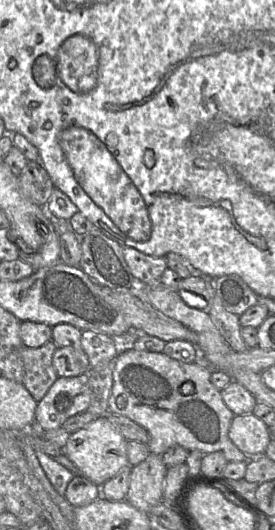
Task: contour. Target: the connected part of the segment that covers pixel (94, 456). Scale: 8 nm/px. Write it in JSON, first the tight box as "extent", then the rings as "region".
{"extent":[62,416,129,486],"region":[[[107,416],[98,417],[82,429],[71,433],[62,451],[82,471],[84,477],[97,486],[102,486],[129,466],[127,440],[110,423]]]}

